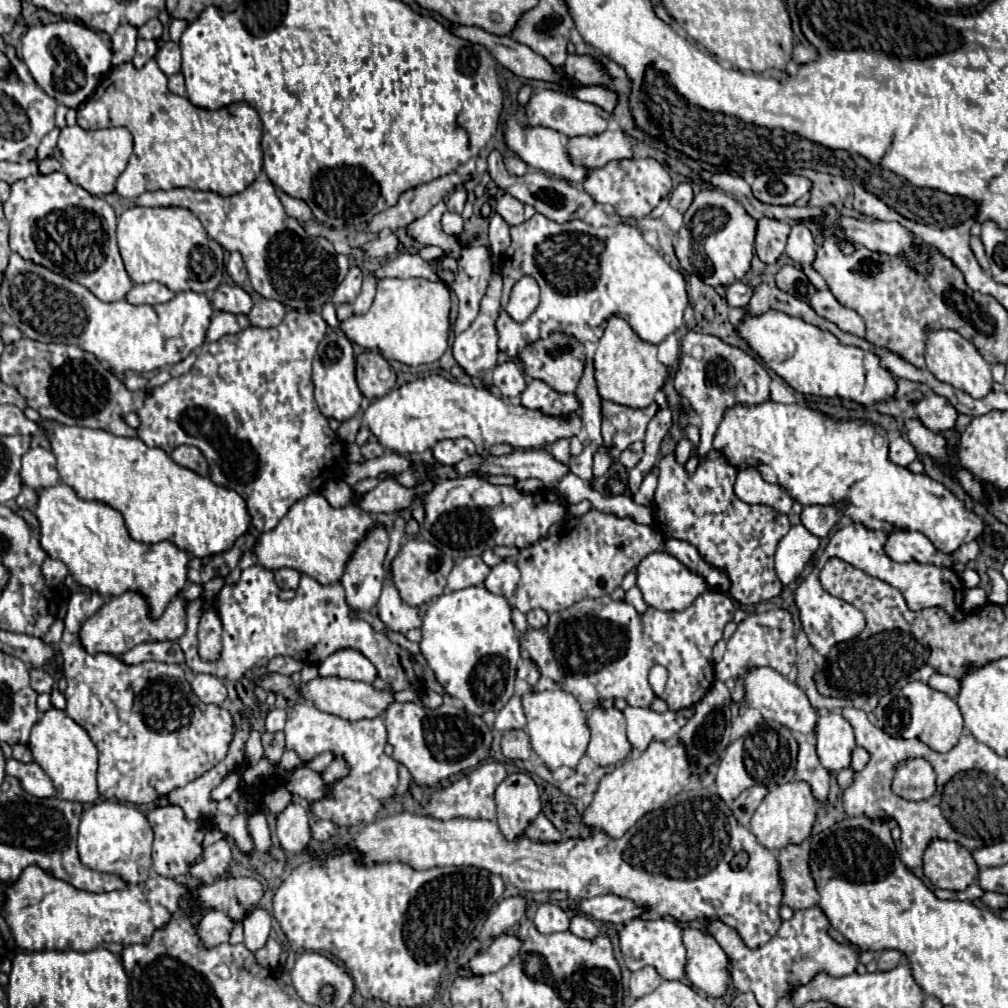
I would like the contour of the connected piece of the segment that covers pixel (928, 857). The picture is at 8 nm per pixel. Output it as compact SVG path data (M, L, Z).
M931 841L923 857L923 873L939 889L965 891L977 881L979 867L971 851L955 841Z

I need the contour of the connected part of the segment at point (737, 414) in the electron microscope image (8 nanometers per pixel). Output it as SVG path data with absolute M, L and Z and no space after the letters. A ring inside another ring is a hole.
M765 401L751 407L735 405L723 413L723 421L713 437L713 449L721 451L727 463L737 469L755 467L765 481L779 483L787 495L801 505L833 505L853 521L861 521L867 529L885 533L895 529L919 531L935 545L935 549L947 555L981 537L985 531L985 523L975 513L967 511L965 505L941 483L929 479L927 475L915 475L905 467L893 465L887 459L887 431L865 419L835 419L803 403L783 405Z

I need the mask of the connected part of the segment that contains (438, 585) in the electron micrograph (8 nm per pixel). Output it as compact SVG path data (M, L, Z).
M409 539L399 553L395 555L395 559L391 561L391 581L397 587L401 601L411 605L411 607L419 607L423 603L429 603L433 597L443 595L445 585L447 585L447 577L453 569L453 559L445 553L441 553L435 545L427 543L427 541L417 541L417 539Z

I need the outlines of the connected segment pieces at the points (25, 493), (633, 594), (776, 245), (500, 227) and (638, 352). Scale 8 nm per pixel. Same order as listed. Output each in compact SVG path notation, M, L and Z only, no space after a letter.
M23 487L23 491L17 495L15 503L17 503L17 507L33 507L37 503L37 493L29 487Z
M633 587L633 589L629 589L629 591L625 593L625 601L631 603L631 605L637 609L637 613L645 613L645 609L647 609L647 605L645 605L645 601L643 601L643 597L641 597L641 591L639 591L637 587Z
M761 219L759 221L755 247L757 247L757 255L763 263L773 265L781 257L789 231L791 231L789 223L783 223L777 219Z
M491 213L491 223L489 223L489 247L493 255L501 255L509 245L511 245L511 237L509 237L509 225L503 221L503 217L499 213Z
M621 317L607 319L605 333L597 343L593 365L599 395L605 401L613 401L635 409L651 405L655 393L663 387L667 379L667 367L657 359L657 345L643 341Z

